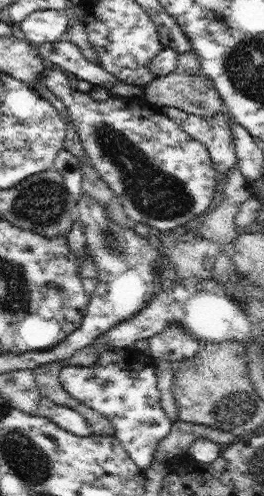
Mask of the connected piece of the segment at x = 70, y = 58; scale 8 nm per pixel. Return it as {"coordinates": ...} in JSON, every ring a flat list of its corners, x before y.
{"coordinates":[[67,37,55,42,37,44,37,52,62,70,73,73,78,79,89,81,93,85,102,85,114,96,128,98,136,92,134,87,116,79,102,66,88,61,82,55,81,49]]}

